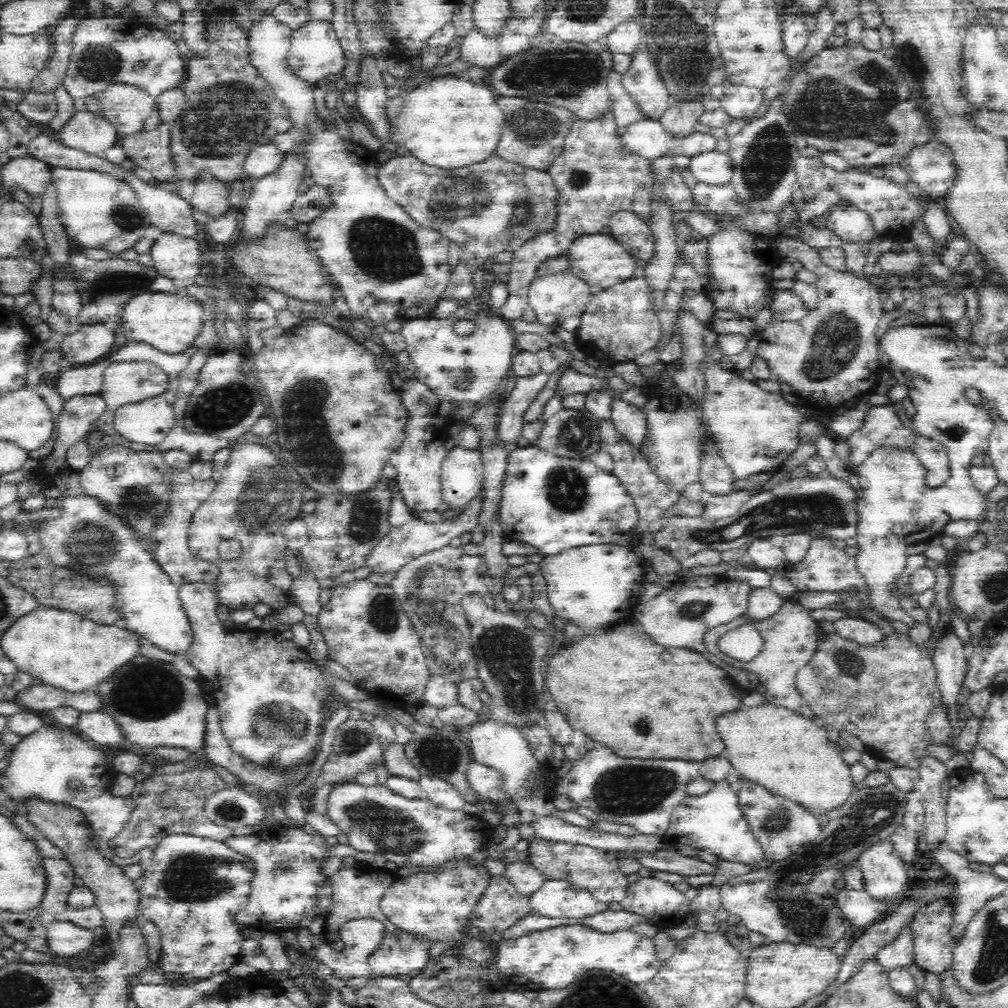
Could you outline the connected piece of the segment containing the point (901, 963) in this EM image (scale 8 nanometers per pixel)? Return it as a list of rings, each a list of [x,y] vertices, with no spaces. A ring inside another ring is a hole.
[[[912,922],[906,924],[900,934],[890,942],[886,944],[878,956],[876,956],[876,962],[886,970],[896,970],[896,968],[908,968],[914,964],[914,936],[912,936]]]

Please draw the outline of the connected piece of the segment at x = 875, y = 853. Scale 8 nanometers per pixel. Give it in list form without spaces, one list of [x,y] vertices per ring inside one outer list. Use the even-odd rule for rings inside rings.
[[[888,838],[866,848],[858,858],[858,866],[862,870],[864,890],[870,894],[870,898],[878,902],[894,898],[898,902],[910,892],[908,868],[894,852],[894,846]]]

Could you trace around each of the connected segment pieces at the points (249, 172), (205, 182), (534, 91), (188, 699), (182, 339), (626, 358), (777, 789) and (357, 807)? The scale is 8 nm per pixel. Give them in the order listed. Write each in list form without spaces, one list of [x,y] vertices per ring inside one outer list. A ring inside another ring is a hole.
[[[272,142],[272,144],[262,144],[256,146],[254,150],[250,150],[250,154],[246,156],[246,178],[252,180],[262,180],[266,176],[270,176],[274,170],[278,170],[282,166],[284,160],[284,152]]]
[[[202,170],[198,180],[196,180],[196,186],[194,186],[194,198],[192,198],[192,208],[198,212],[206,212],[208,218],[218,218],[218,216],[224,216],[230,208],[232,208],[232,202],[230,202],[230,190],[226,188],[226,184],[218,182],[210,170]]]
[[[546,42],[524,52],[522,56],[514,56],[502,62],[492,70],[490,82],[496,96],[500,98],[524,98],[530,102],[542,102],[572,112],[576,120],[596,122],[604,120],[612,108],[608,74],[610,72],[604,68],[600,50],[596,46],[578,42]]]
[[[134,658],[128,666],[122,666],[108,682],[98,686],[104,706],[98,712],[106,712],[120,726],[124,742],[136,748],[184,748],[200,754],[206,738],[208,704],[202,686],[196,680],[182,676],[174,664],[164,664],[148,658]]]
[[[144,292],[130,298],[122,308],[122,330],[130,342],[150,344],[164,354],[182,354],[186,352],[204,328],[204,312],[208,308],[196,298],[186,298],[184,294],[162,294],[162,292]]]
[[[642,274],[624,280],[608,290],[594,292],[586,304],[586,310],[582,310],[576,334],[578,348],[586,356],[602,360],[602,364],[628,364],[644,358],[644,354],[650,352],[662,338],[658,312],[652,296],[654,292],[650,290]]]
[[[768,702],[758,708],[744,706],[724,714],[716,726],[732,770],[736,770],[740,778],[770,790],[774,796],[788,798],[814,816],[840,810],[852,796],[854,782],[850,766],[842,752],[834,748],[836,744],[828,740],[826,730],[818,728],[810,718]]]
[[[358,782],[336,784],[328,796],[328,818],[348,836],[348,846],[356,852],[382,854],[402,866],[442,866],[450,860],[470,858],[480,846],[488,848],[496,828],[464,810],[436,808],[428,798],[410,800],[384,786],[362,786]]]

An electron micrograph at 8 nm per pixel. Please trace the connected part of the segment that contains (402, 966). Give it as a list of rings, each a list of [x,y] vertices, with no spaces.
[[[356,864],[354,868],[344,868],[344,870],[336,872],[330,880],[332,880],[332,890],[334,890],[330,910],[334,910],[334,912],[328,916],[326,930],[322,932],[322,940],[326,944],[330,944],[334,950],[344,950],[340,930],[348,922],[372,918],[372,920],[378,920],[378,922],[384,924],[382,942],[378,944],[374,954],[370,954],[370,958],[368,958],[368,964],[370,964],[370,970],[372,970],[374,978],[406,978],[408,980],[414,974],[420,974],[420,970],[430,964],[430,958],[428,958],[430,946],[428,946],[428,942],[414,940],[408,932],[398,930],[394,926],[394,922],[390,922],[380,910],[380,902],[382,902],[386,890],[396,882],[396,874],[376,870],[376,868],[368,868],[364,864]]]

